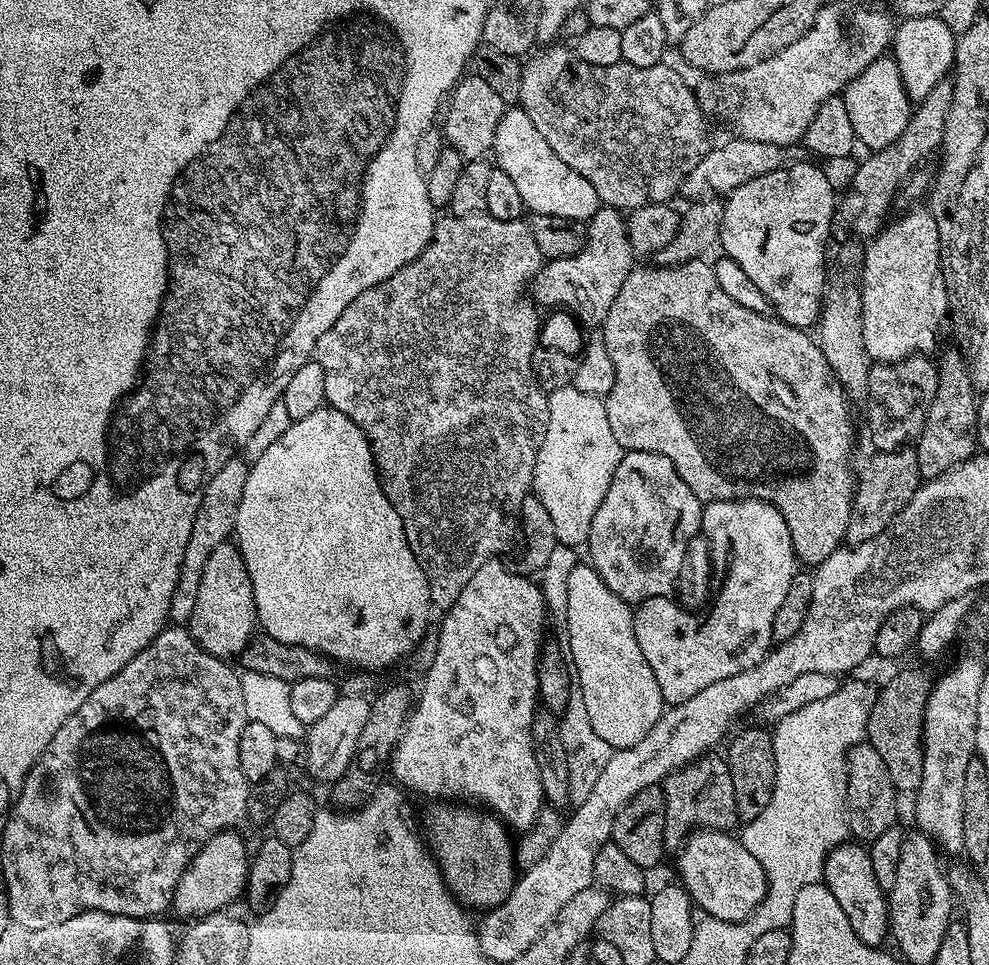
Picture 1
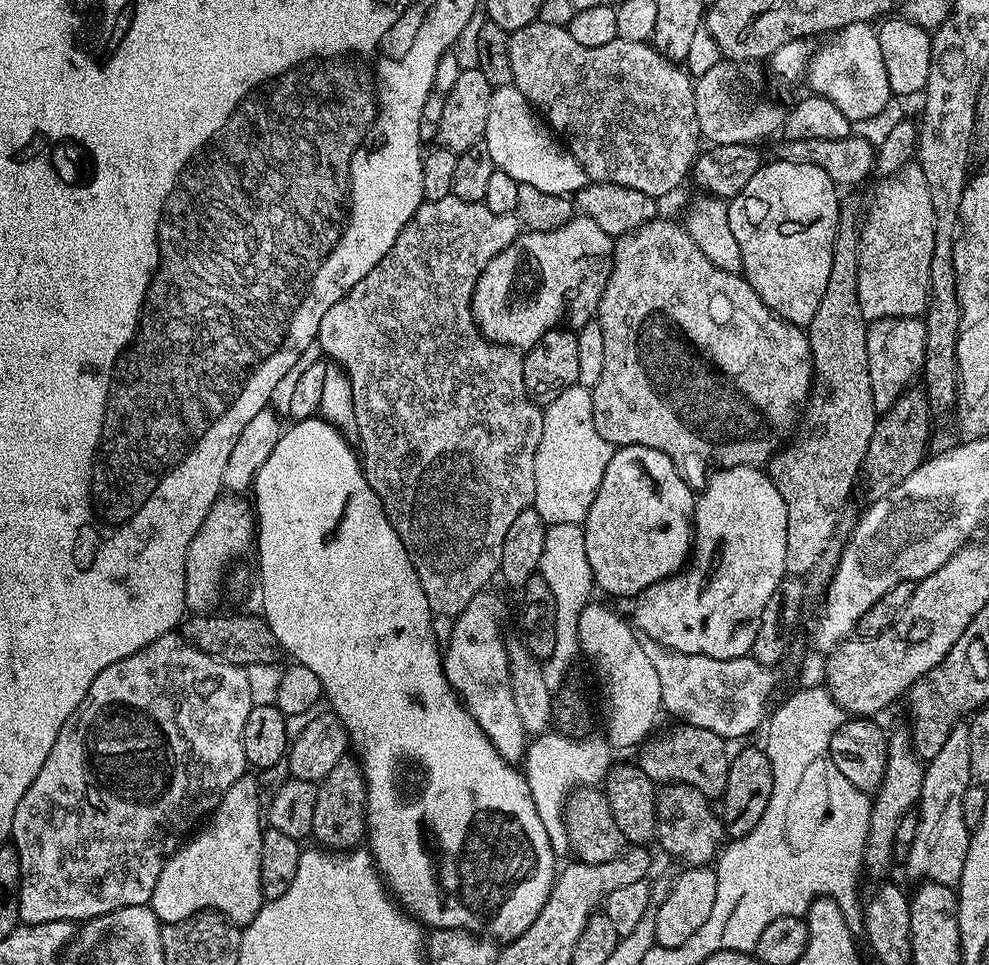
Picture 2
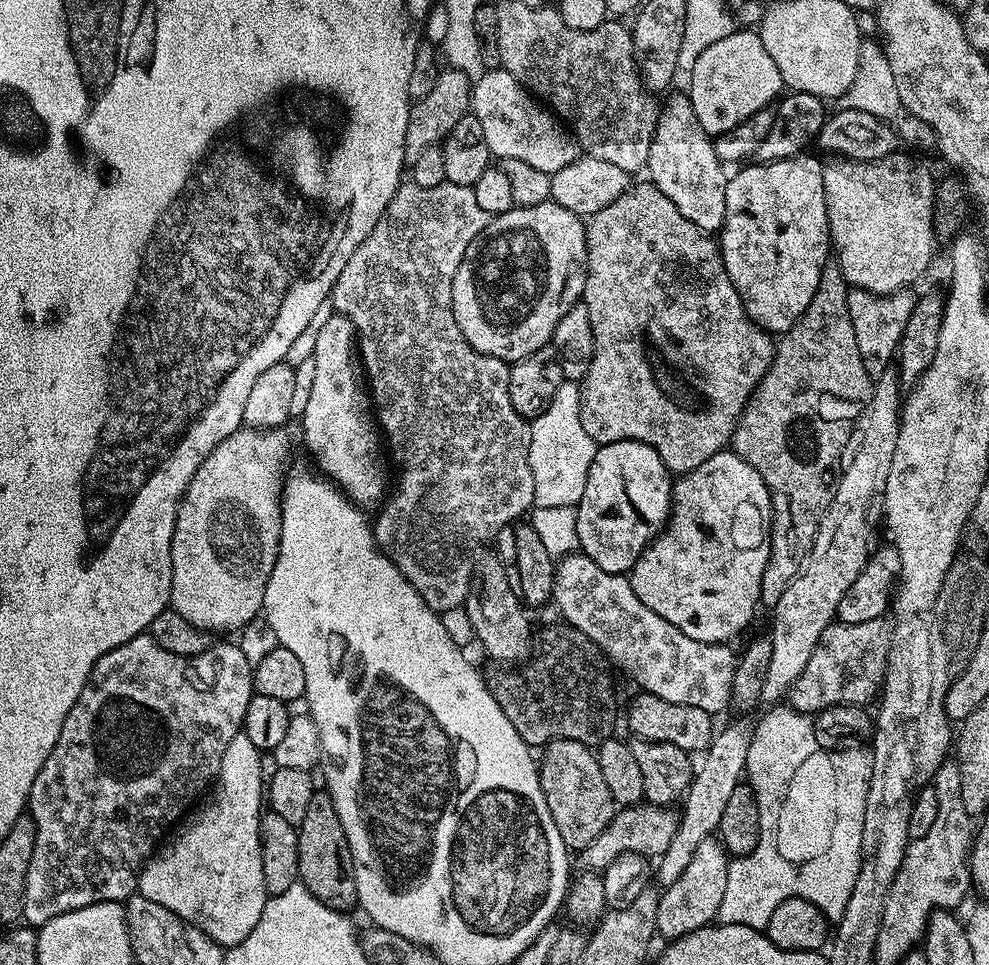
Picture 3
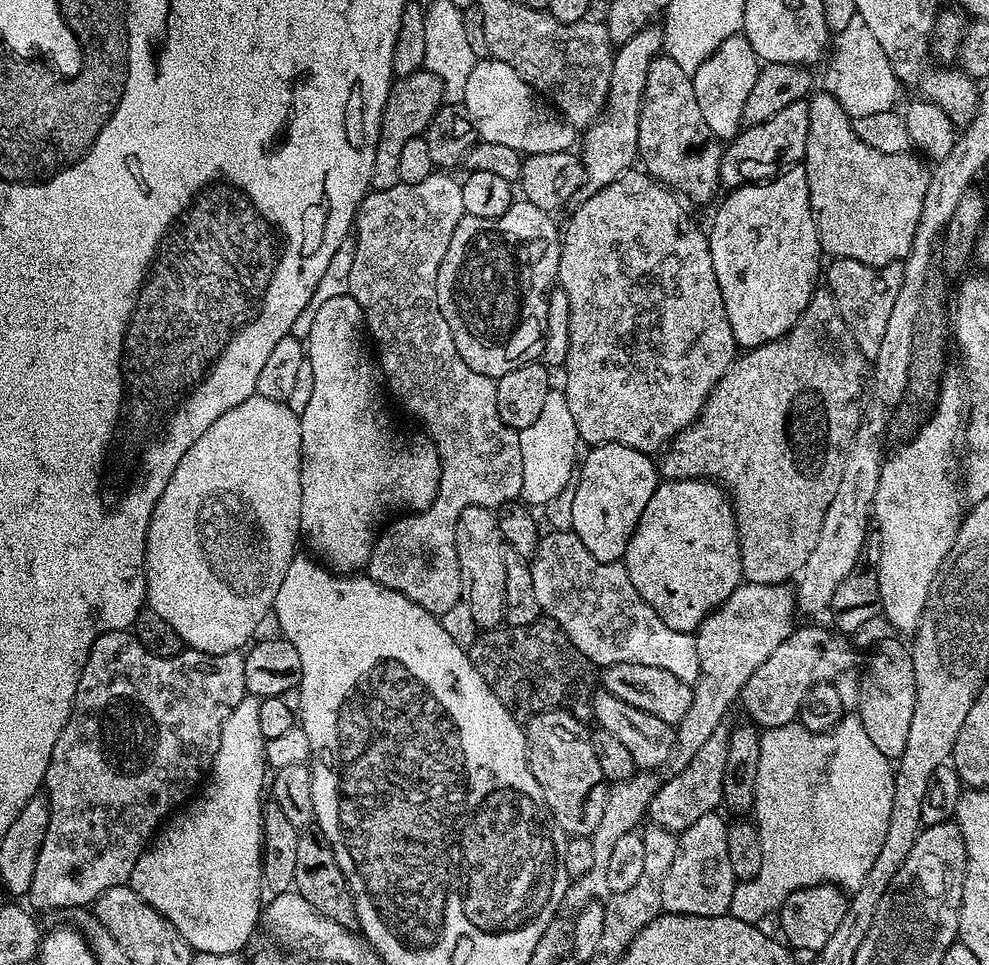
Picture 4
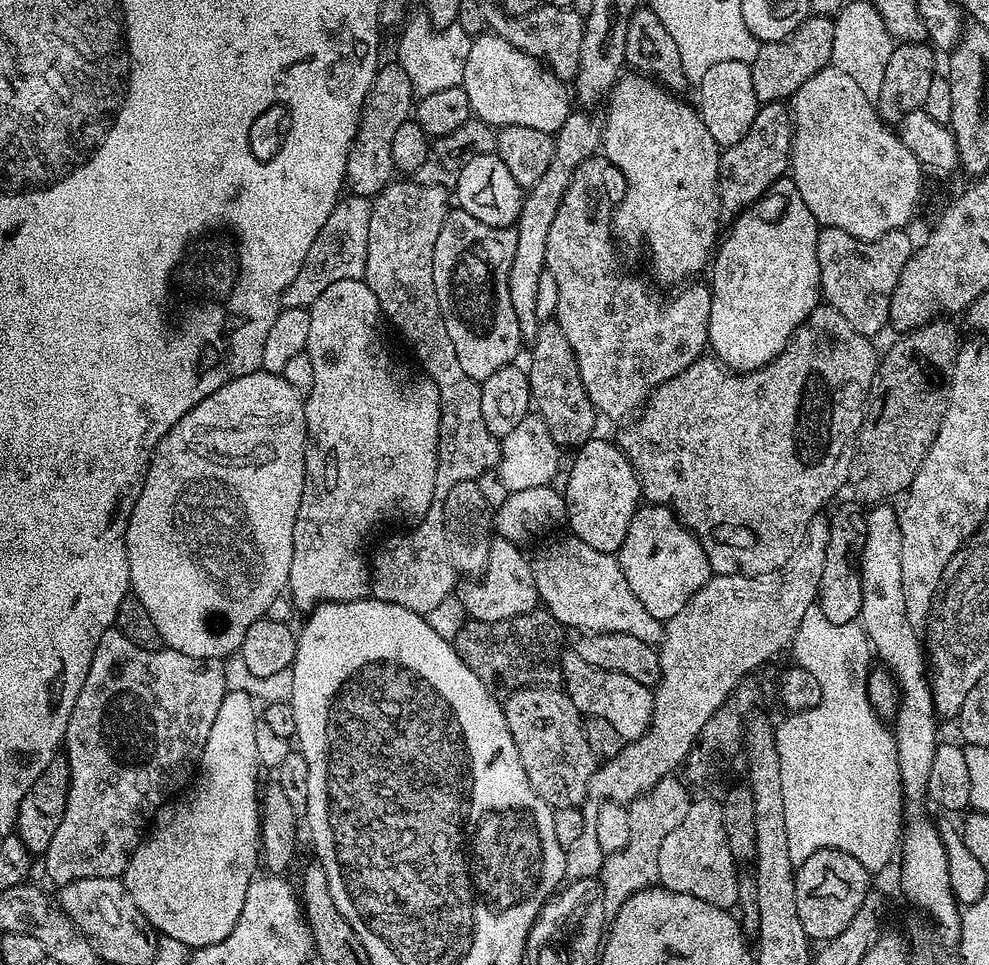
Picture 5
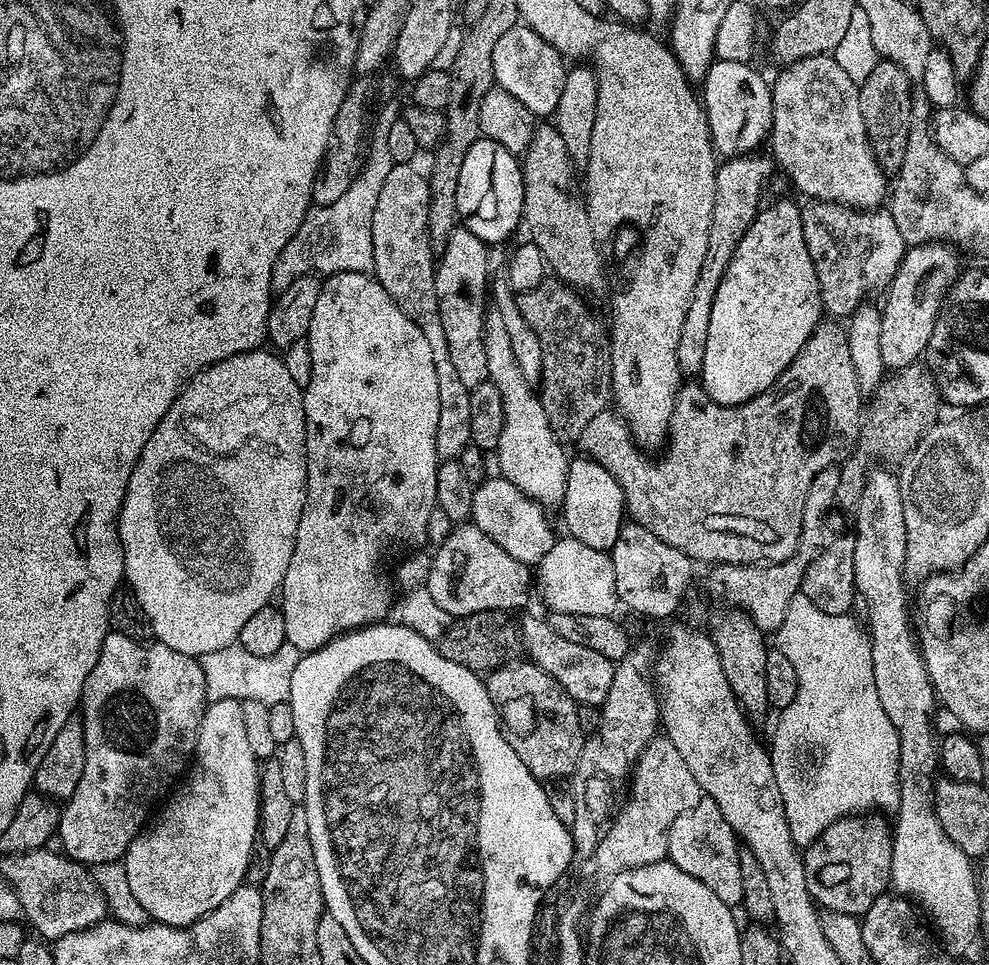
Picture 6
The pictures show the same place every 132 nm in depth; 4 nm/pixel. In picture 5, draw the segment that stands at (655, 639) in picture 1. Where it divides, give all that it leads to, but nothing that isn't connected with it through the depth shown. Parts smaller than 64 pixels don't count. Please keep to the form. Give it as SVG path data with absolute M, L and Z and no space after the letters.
M645 503L637 508L630 522L630 530L626 530L618 559L622 574L626 574L626 582L630 582L630 590L634 590L638 602L642 602L642 606L646 606L646 610L650 610L650 614L654 614L654 618L661 622L674 618L674 614L678 614L678 610L682 610L682 606L686 606L686 602L690 602L690 598L694 598L694 594L702 590L704 583L713 575L710 562L696 541L696 535L665 504Z

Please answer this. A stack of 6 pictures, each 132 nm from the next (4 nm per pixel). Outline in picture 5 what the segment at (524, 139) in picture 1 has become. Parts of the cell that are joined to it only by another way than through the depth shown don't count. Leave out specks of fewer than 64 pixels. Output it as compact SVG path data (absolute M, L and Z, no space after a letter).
M481 34L472 40L462 86L466 90L466 98L470 98L473 117L497 129L526 126L530 130L542 130L554 134L562 126L562 122L566 122L570 111L570 105L568 105L570 92L569 89L568 92L564 89L567 88L565 81L559 80L539 60L510 46L510 42L506 42L501 36L495 34Z

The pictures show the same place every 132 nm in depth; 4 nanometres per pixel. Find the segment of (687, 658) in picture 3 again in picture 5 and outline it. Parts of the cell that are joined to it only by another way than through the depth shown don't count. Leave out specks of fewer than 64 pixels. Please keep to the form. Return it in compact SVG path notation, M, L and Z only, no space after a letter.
M565 534L561 540L546 545L537 556L533 555L531 561L540 604L565 629L577 628L580 634L632 634L634 638L642 638L642 642L659 645L664 624L638 602L613 553L594 550L594 546L586 546L577 536Z

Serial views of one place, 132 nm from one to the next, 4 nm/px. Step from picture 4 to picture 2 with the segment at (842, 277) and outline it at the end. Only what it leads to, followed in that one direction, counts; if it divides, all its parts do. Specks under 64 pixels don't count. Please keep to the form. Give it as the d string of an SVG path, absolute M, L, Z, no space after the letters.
M919 316L897 320L874 320L868 324L866 358L870 374L870 390L877 413L884 413L902 393L907 392L912 380L921 375L926 350L926 326Z

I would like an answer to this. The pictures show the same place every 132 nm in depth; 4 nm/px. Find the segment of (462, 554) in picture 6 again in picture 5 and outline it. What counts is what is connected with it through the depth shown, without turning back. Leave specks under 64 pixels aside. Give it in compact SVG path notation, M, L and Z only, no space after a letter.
M501 538L493 539L490 558L479 582L464 582L459 585L458 595L469 617L482 622L502 622L506 618L518 618L533 612L540 604L540 595L534 586L532 561L519 544Z

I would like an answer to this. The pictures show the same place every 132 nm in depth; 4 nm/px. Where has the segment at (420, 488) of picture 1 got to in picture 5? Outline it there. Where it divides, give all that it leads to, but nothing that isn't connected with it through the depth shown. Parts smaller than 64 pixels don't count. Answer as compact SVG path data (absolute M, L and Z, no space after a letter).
M400 178L395 182L387 184L381 190L380 195L372 200L372 213L370 214L370 234L368 235L368 249L366 250L366 270L364 271L363 280L370 286L370 290L374 290L374 298L378 298L380 310L383 319L389 325L393 324L410 343L413 344L412 352L416 355L419 367L425 376L430 377L434 382L434 386L438 386L438 394L440 395L440 441L438 442L438 466L436 467L436 489L434 490L434 498L430 510L426 514L426 518L421 520L419 524L409 527L401 536L392 536L380 549L377 550L376 556L370 560L370 592L373 597L382 602L390 602L394 606L402 606L406 610L416 612L422 617L427 617L430 610L434 610L434 606L438 606L438 602L442 602L442 598L453 595L454 589L458 584L458 573L456 567L450 562L450 554L446 546L446 534L444 526L441 523L442 509L444 499L450 490L450 486L458 486L458 482L466 482L467 480L476 481L483 472L491 472L499 465L500 462L500 440L494 434L490 434L490 430L486 430L486 421L482 419L482 394L480 393L480 384L474 378L470 378L470 374L466 374L466 370L462 370L461 364L458 363L458 354L454 354L454 342L450 342L450 334L446 334L446 326L442 322L442 314L438 306L438 294L434 286L434 242L438 242L438 230L442 230L442 222L446 218L450 207L450 192L444 188L439 188L436 184L415 184L415 179Z

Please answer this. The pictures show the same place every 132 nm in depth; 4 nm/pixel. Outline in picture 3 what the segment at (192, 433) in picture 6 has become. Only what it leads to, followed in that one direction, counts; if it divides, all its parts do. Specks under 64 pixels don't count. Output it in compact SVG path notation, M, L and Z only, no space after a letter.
M244 426L240 431L230 434L230 438L223 440L205 458L202 466L194 474L190 486L184 492L183 499L180 500L174 524L174 538L172 539L172 602L170 608L171 611L182 614L182 618L186 618L186 622L190 622L196 628L203 628L209 634L232 631L235 633L261 615L266 594L266 582L270 582L270 570L274 570L274 562L278 558L278 546L280 545L280 489L282 473L289 463L288 436L284 432L286 431L283 427L255 430Z

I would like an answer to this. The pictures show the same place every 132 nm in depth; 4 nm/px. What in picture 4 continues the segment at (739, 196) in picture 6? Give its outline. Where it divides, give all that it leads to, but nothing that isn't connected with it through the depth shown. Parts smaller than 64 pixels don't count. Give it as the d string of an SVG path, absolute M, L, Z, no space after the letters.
M804 100L790 102L786 110L778 110L774 118L761 124L747 125L735 137L723 145L720 154L720 182L725 189L741 188L747 184L758 184L779 176L786 168L799 165L806 154L806 134L810 130L810 110Z

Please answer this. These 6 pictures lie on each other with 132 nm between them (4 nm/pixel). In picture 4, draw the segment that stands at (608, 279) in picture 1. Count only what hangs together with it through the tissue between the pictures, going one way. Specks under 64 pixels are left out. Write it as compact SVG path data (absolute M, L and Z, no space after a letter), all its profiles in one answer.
M520 198L498 218L465 214L458 226L454 226L446 258L442 258L442 266L438 266L436 293L442 318L446 318L446 326L450 326L454 346L458 354L462 354L462 362L466 362L474 374L486 374L493 378L510 374L510 370L522 366L525 358L531 357L528 355L535 348L537 351L543 345L548 296L557 283L562 243L561 229L558 224L556 228L552 219L553 213Z

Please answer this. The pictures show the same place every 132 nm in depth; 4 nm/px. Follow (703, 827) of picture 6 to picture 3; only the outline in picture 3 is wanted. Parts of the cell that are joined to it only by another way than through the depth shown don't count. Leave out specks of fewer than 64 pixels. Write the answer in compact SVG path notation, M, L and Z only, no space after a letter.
M713 838L702 842L698 850L694 850L694 858L690 858L678 882L659 893L656 930L661 937L665 936L665 941L671 942L699 928L709 927L716 920L718 906L722 906L722 894L726 894L729 863L730 857L719 839Z

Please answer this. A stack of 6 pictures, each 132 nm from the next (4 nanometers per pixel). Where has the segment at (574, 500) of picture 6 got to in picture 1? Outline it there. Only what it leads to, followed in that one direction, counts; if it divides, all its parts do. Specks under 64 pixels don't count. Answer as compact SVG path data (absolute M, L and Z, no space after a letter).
M625 451L618 462L618 470L614 470L610 490L606 490L606 498L602 498L602 506L598 506L594 522L590 522L587 559L602 582L606 582L606 586L610 586L610 590L614 590L614 594L618 594L618 598L625 600L629 606L650 598L672 596L686 546L701 531L701 515L702 501L694 495L690 486L686 486L686 482L682 482L670 458L653 452Z

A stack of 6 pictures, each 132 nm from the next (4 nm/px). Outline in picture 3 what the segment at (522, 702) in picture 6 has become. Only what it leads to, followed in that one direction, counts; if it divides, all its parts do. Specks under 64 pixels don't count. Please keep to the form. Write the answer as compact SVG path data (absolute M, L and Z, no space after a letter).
M554 740L543 749L544 761L539 761L540 785L542 794L546 798L546 806L550 806L550 814L554 818L554 826L558 826L558 834L562 834L562 842L569 850L579 850L590 846L602 830L612 821L614 815L614 801L606 781L602 778L602 770L598 770L596 753L591 747L573 740Z

